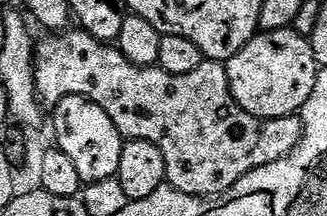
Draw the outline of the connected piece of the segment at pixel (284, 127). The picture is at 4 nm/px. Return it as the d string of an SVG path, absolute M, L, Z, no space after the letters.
M62 30L46 37L46 40L36 41L33 57L37 93L42 101L55 106L68 96L82 96L103 106L103 110L107 110L107 118L115 122L119 134L126 141L142 140L159 146L165 159L168 187L188 196L221 196L248 172L290 156L305 135L300 115L262 120L243 110L231 94L229 69L222 61L205 59L196 70L191 70L191 74L167 74L160 66L140 68L126 58L120 47L97 40L80 30Z

